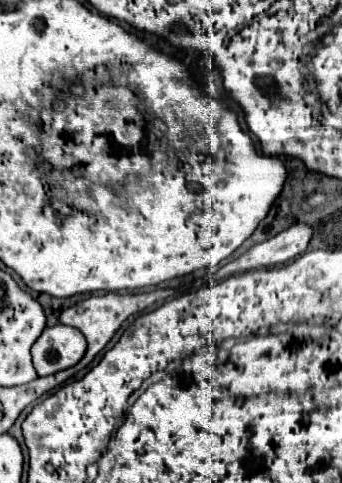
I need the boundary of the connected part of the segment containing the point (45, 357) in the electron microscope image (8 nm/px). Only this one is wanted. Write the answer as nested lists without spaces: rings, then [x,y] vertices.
[[[63,324],[45,328],[31,348],[35,370],[39,376],[67,370],[83,358],[85,348],[85,336],[79,330]]]

